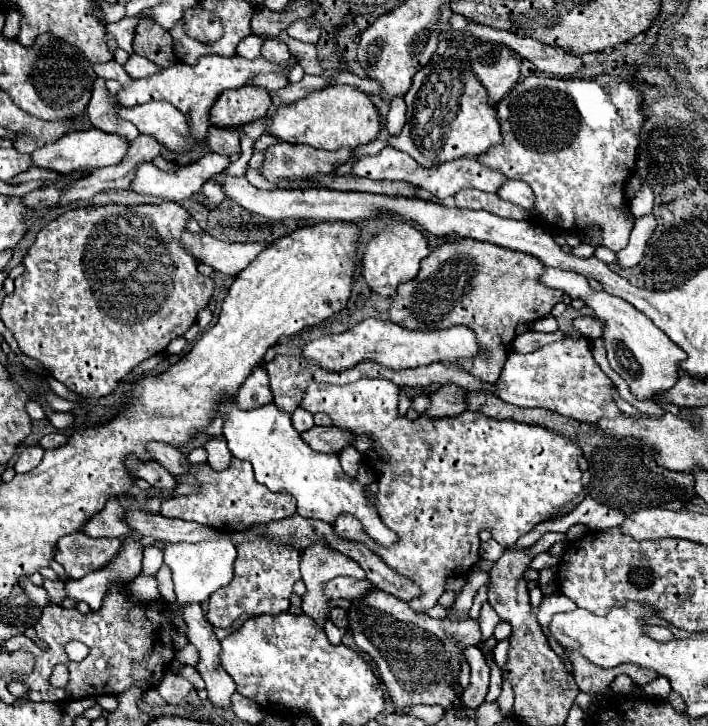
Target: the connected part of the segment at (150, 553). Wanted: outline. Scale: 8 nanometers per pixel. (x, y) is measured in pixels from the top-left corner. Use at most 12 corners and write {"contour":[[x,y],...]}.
{"contour":[[144,549],[142,573],[156,575],[162,567],[162,551]]}

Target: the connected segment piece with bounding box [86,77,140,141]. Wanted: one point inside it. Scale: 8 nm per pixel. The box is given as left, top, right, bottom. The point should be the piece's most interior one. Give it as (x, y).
(102, 116)

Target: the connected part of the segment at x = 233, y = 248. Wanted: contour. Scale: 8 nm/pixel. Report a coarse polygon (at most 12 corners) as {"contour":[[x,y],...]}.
{"contour":[[184,231],[182,241],[198,261],[238,275],[270,243],[222,243]]}

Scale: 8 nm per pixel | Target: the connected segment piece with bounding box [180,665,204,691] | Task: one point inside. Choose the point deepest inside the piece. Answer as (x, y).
(190, 673)

